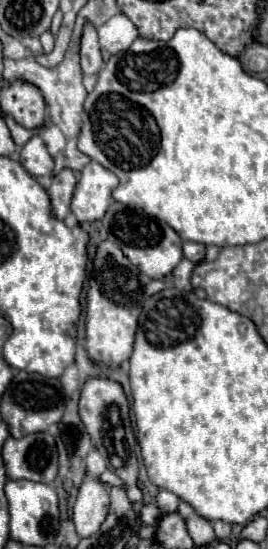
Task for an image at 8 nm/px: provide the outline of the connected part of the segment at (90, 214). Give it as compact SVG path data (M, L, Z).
M89 162L81 170L77 190L73 194L71 210L79 222L95 222L105 216L105 210L111 200L113 188L119 184L119 178L103 168L99 162Z

